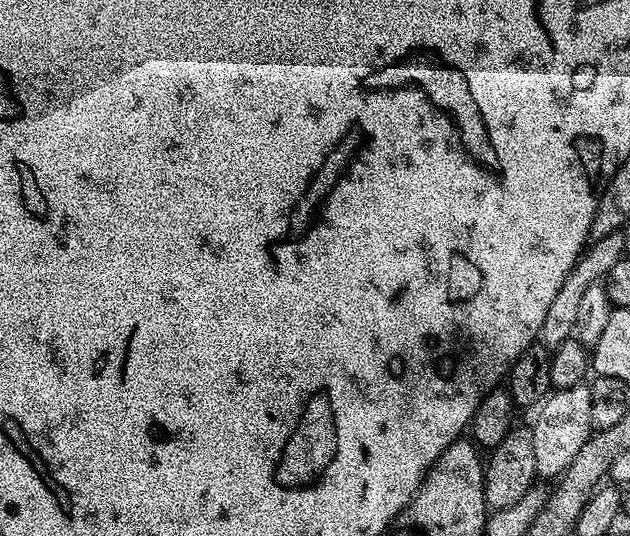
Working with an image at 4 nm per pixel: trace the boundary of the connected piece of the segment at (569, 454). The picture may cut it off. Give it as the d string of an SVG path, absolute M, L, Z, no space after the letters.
M587 383L570 390L553 391L539 405L536 425L530 428L532 438L532 462L537 477L559 478L570 467L579 450L594 432L590 414L590 387Z

